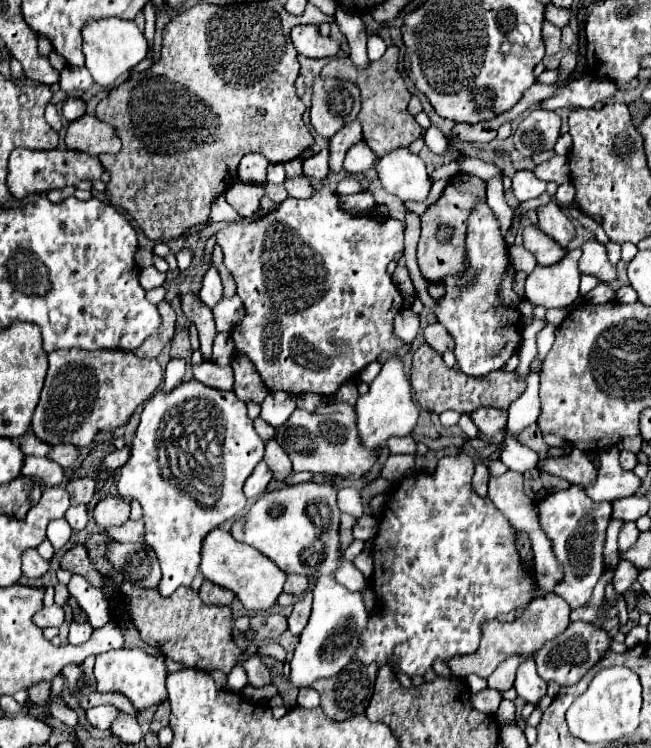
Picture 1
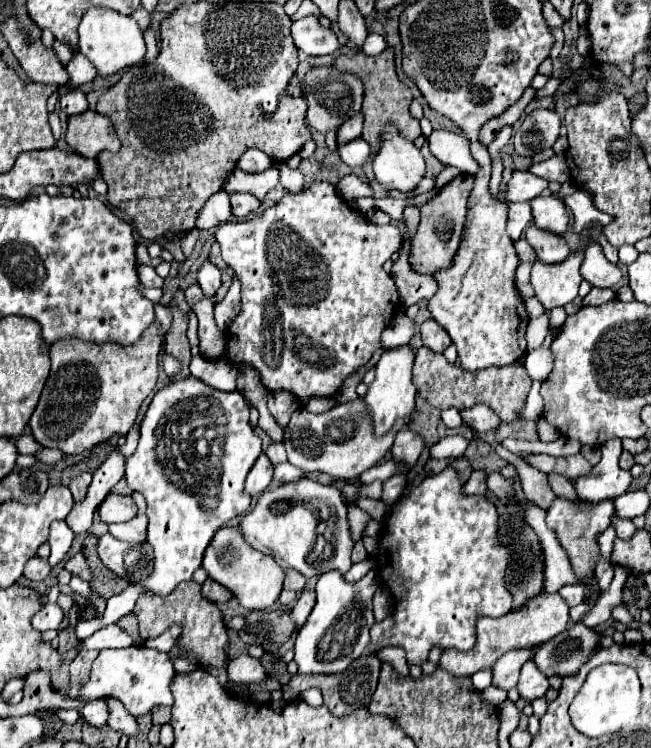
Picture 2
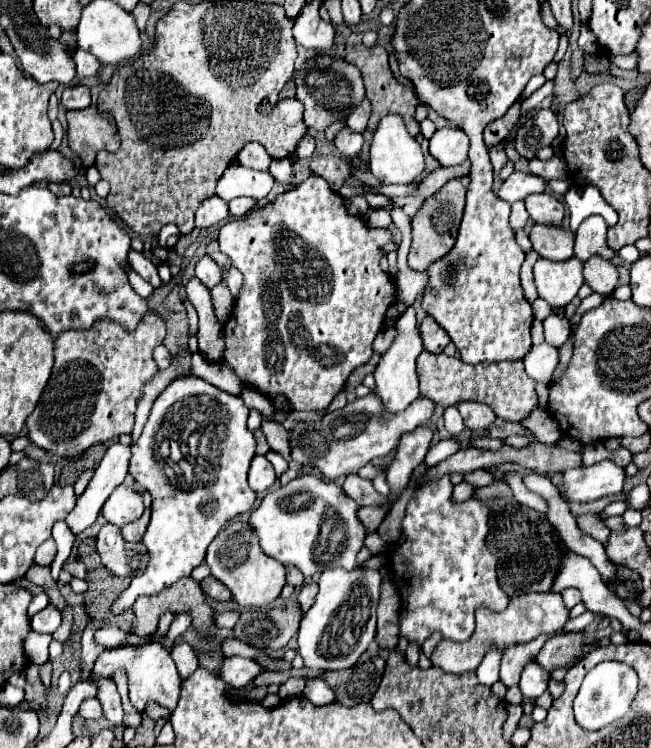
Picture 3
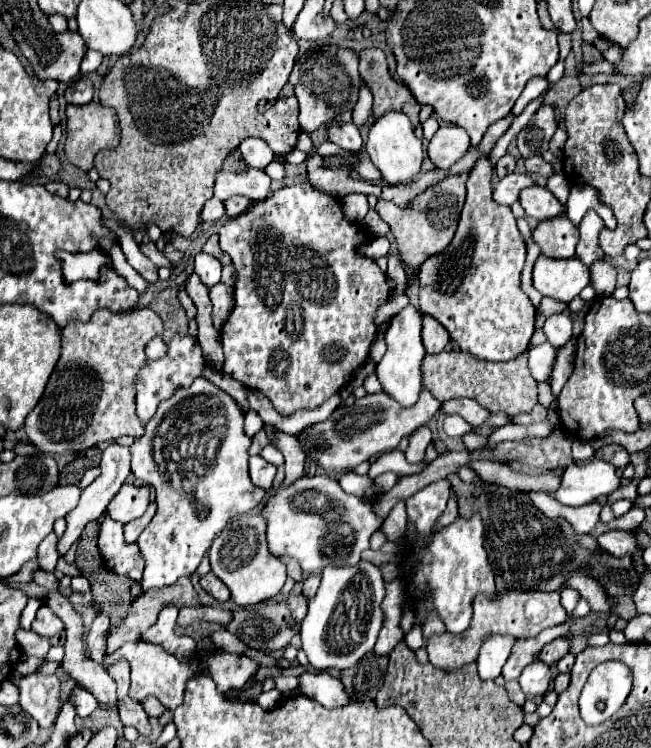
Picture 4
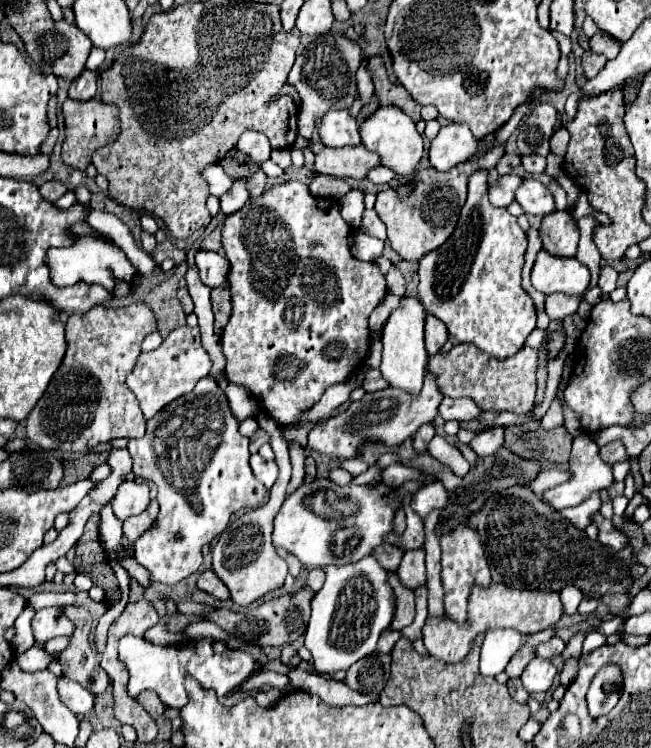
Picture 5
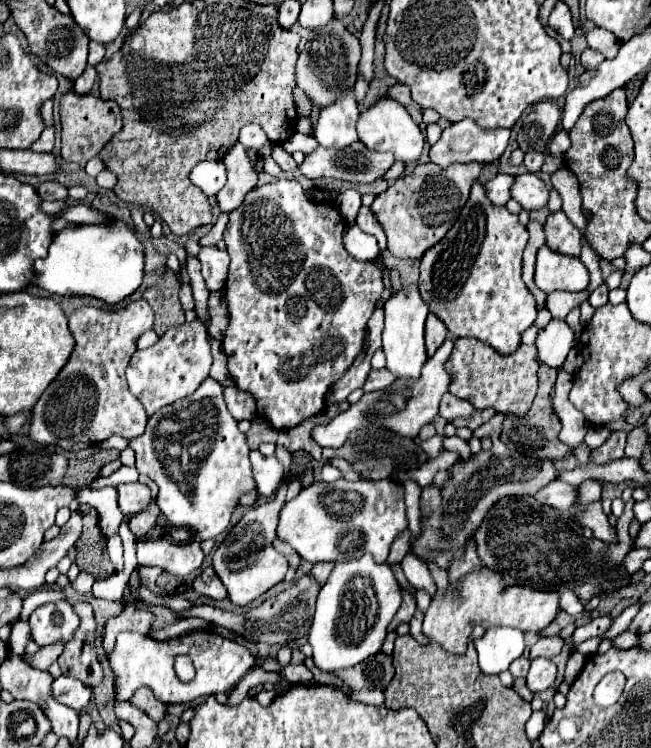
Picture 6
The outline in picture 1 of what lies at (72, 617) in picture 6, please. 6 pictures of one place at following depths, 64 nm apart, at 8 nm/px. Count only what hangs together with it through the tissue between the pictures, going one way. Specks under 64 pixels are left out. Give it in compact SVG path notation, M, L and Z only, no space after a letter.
M50 606L50 608L42 608L40 612L34 614L34 624L38 628L48 628L48 626L60 626L64 622L64 610L60 606Z

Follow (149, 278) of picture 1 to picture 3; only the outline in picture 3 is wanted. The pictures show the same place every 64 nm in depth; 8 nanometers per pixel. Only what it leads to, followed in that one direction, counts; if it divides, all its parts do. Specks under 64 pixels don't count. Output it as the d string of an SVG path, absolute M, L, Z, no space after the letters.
M130 248L130 266L132 266L144 280L148 280L154 288L162 284L162 282L160 282L160 276L158 276L156 264L154 264L152 260L148 260L144 254L136 252L134 248Z

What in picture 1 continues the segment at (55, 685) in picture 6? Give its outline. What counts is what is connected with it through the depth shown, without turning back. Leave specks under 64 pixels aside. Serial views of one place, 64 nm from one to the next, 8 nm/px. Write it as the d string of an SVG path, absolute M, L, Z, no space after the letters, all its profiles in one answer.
M96 706L96 708L86 710L86 718L88 718L90 726L106 732L106 730L110 730L112 720L118 718L118 708L114 708L114 706Z

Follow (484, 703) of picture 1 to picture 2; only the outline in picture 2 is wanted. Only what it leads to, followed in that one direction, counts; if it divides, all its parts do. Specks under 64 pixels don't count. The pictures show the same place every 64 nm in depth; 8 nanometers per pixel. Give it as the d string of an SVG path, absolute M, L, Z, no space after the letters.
M489 686L482 691L482 700L486 704L492 704L492 706L498 706L507 698L507 692L494 686Z

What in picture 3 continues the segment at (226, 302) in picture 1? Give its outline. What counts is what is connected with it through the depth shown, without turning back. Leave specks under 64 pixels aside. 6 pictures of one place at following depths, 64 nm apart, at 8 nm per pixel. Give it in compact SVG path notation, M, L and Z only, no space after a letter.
M230 266L228 270L224 270L224 272L222 272L222 280L226 282L226 286L230 288L232 296L236 298L236 296L238 296L238 290L240 290L240 286L242 286L242 276L240 276L240 270L236 270L234 266Z

